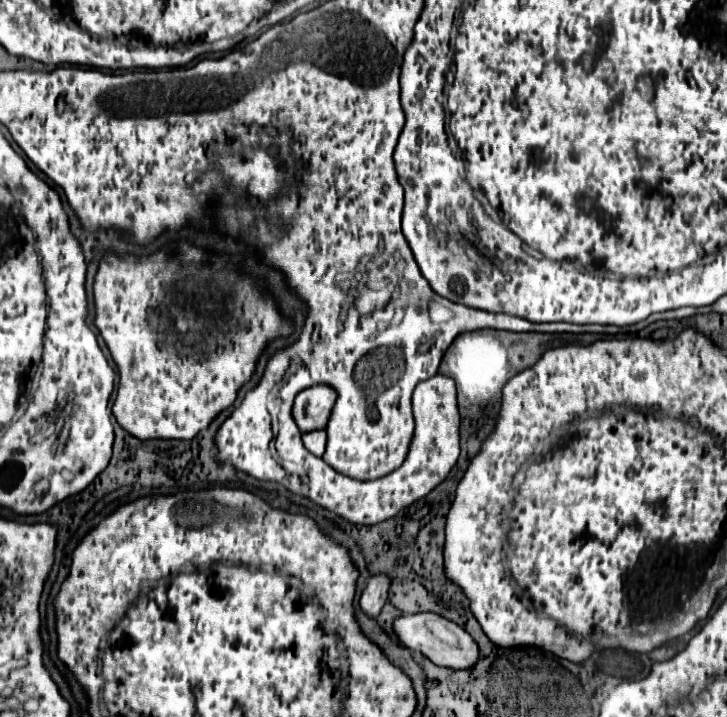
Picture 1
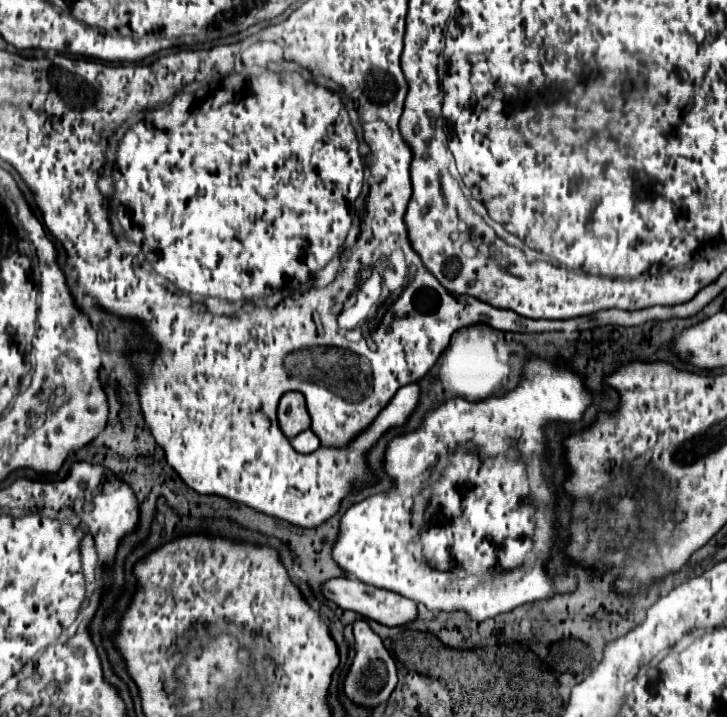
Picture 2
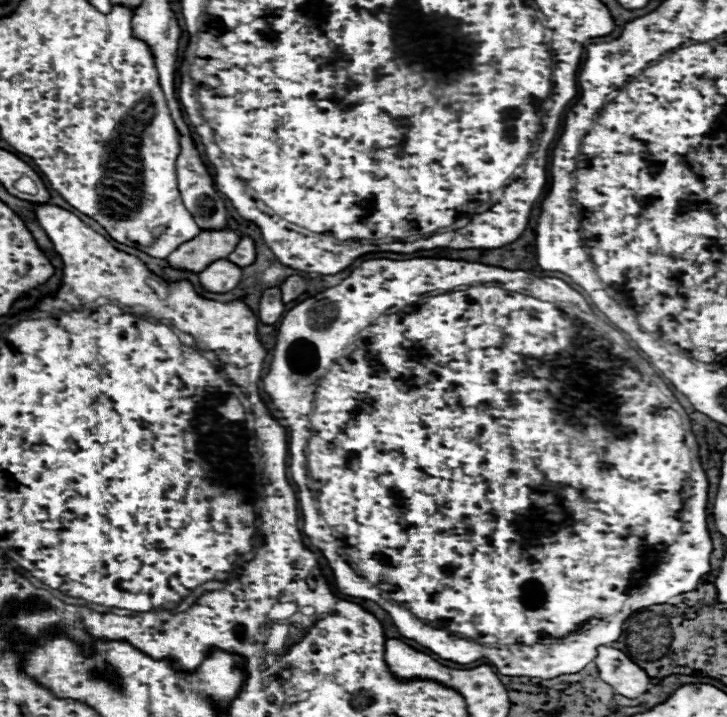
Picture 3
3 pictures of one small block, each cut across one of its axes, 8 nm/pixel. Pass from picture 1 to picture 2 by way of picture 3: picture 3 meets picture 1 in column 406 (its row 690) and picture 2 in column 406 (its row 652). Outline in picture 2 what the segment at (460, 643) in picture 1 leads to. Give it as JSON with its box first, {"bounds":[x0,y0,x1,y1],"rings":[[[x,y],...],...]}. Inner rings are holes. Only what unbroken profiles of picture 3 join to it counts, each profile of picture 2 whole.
{"bounds":[324,576,418,626],"rings":[[[346,576],[328,580],[324,584],[324,596],[330,598],[332,602],[336,602],[340,608],[358,612],[360,616],[370,618],[374,622],[380,622],[384,626],[404,626],[404,624],[416,622],[416,618],[418,618],[416,602],[412,602],[410,598],[396,594],[396,592],[390,592],[390,590],[384,590],[384,588],[378,588],[378,586],[372,586],[372,584],[364,584],[354,578],[346,578]]]}

